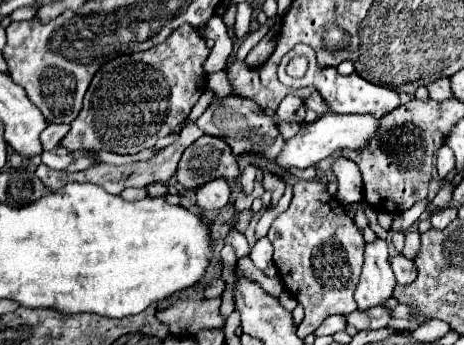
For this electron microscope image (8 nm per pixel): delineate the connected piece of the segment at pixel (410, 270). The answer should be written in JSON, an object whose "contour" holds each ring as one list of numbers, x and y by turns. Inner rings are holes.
{"contour":[[398,254,398,256,394,256,390,260,390,264,392,264,392,270,394,270,394,276,396,276,398,284,410,284,410,282,414,282,414,278,416,278,418,272,416,272,416,264,412,260,408,260,402,254]]}

